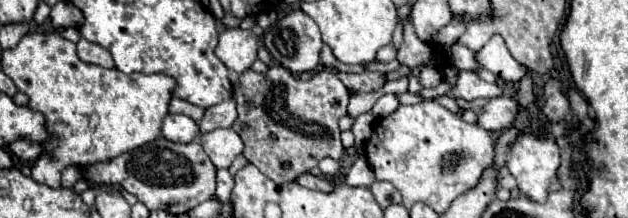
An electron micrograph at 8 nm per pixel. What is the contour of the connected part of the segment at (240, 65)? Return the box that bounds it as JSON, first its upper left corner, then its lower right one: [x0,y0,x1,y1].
[215,28,259,74]

